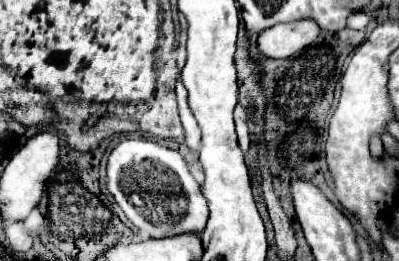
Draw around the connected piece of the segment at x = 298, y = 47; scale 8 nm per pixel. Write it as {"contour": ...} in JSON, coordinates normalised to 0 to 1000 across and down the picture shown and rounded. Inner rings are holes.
{"contour":[[[749,73],[729,88],[699,88],[649,126],[649,195],[664,218],[714,226],[729,211],[749,211],[764,180],[774,180],[805,111],[784,73]]]}

